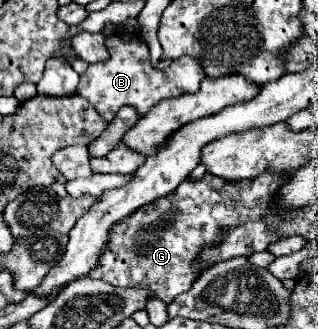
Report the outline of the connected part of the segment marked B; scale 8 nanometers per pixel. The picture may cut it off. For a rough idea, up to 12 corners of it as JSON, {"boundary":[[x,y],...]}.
{"boundary":[[112,34],[110,58],[80,76],[106,122],[122,106],[146,114],[164,98],[198,92],[198,60],[150,64],[140,36]]}

